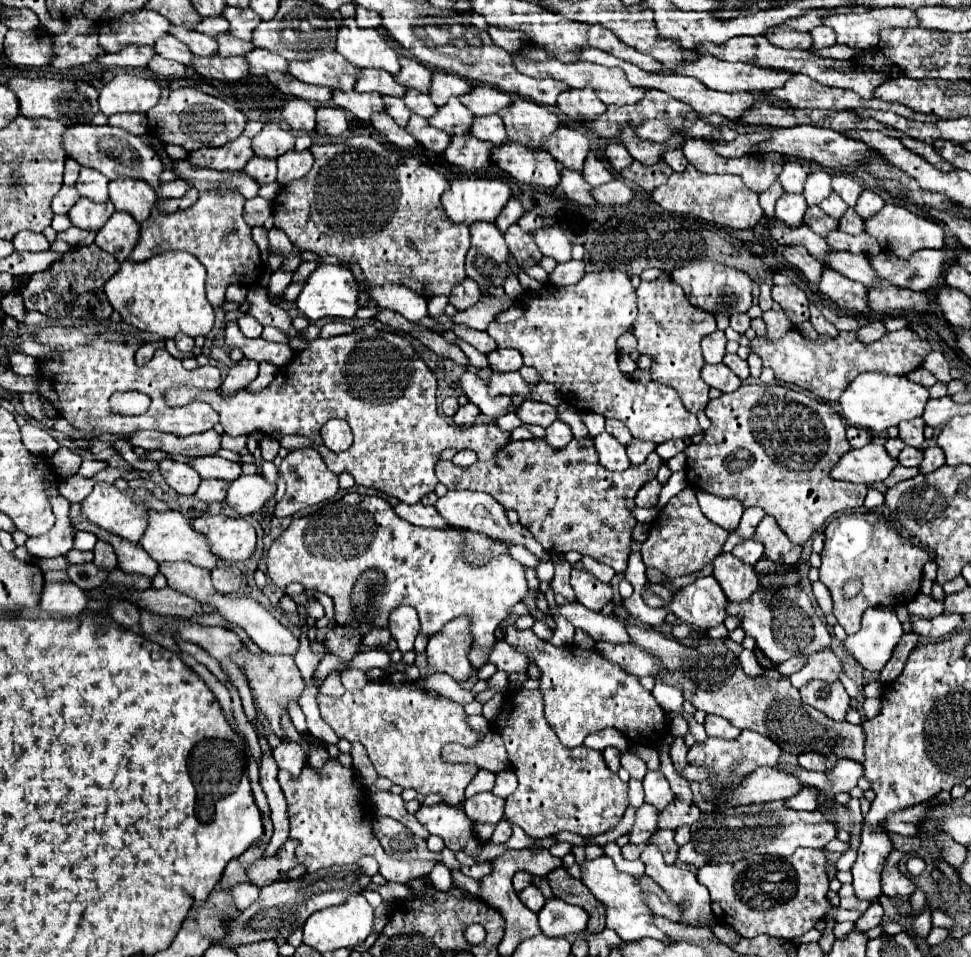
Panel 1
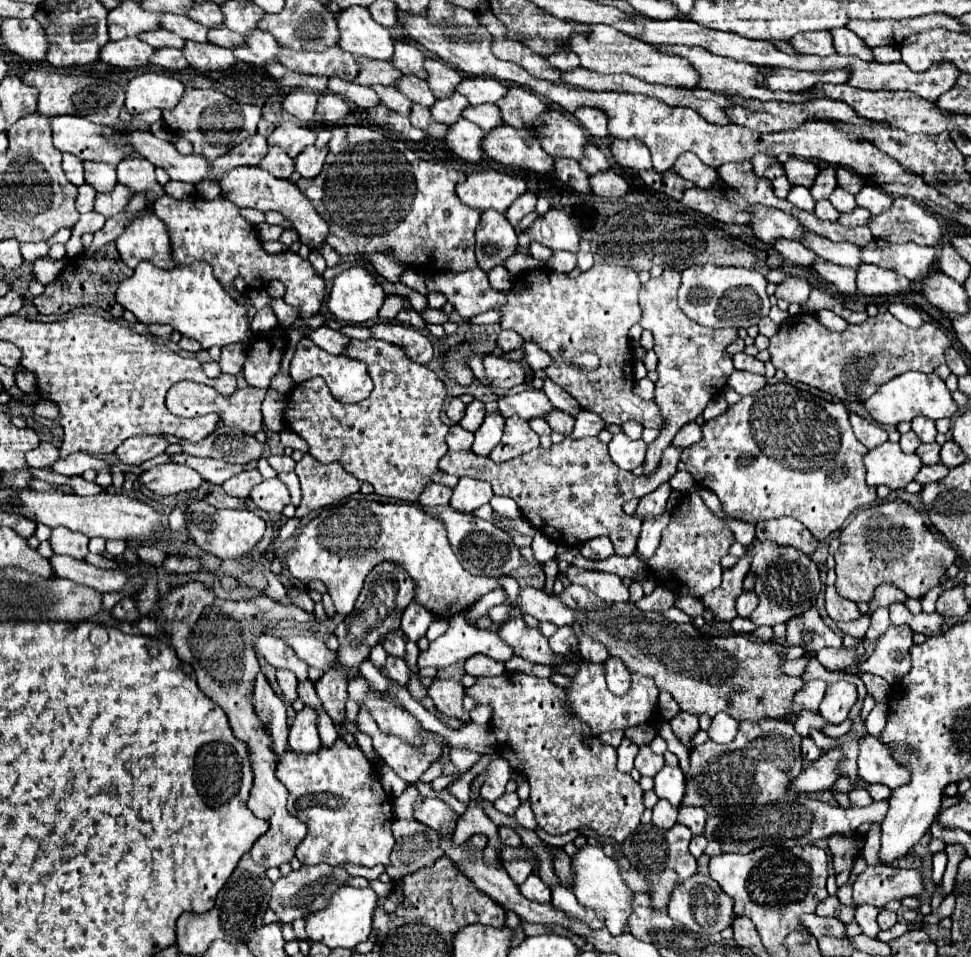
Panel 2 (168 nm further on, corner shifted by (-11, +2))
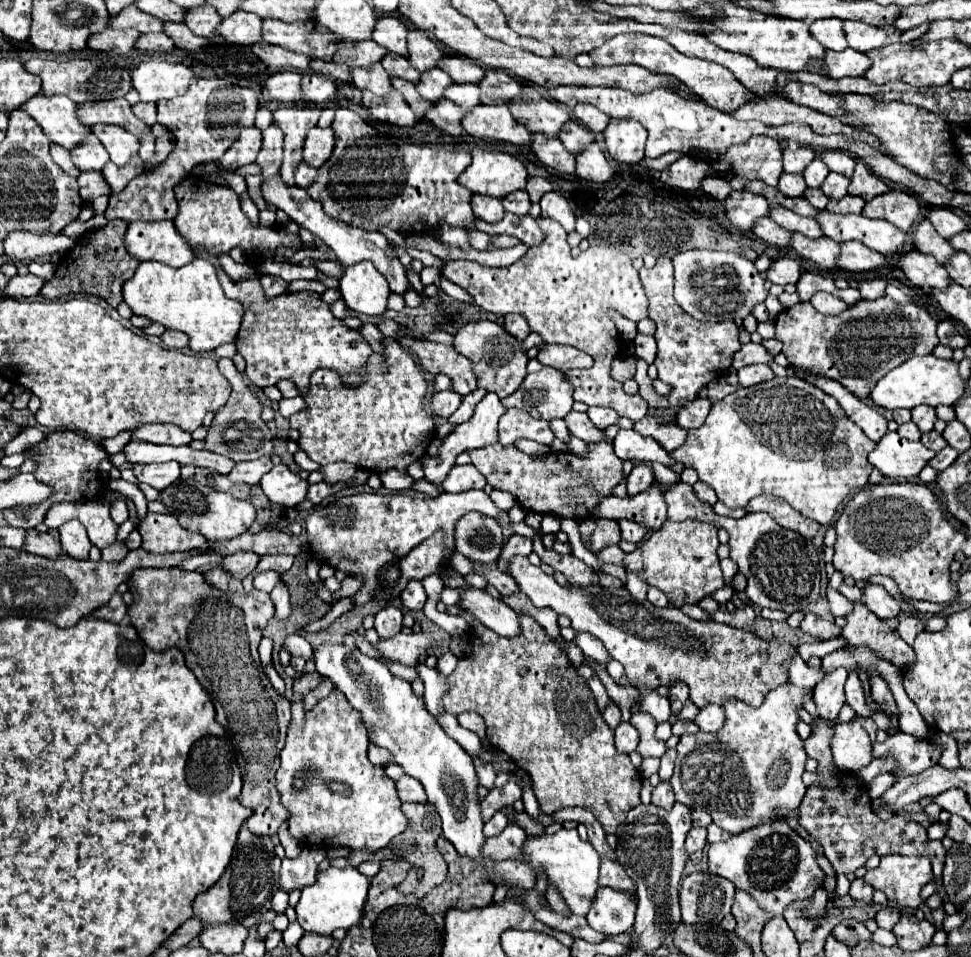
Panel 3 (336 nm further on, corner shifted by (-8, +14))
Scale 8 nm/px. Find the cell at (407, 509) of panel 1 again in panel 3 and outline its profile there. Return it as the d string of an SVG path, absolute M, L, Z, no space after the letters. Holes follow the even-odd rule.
M469 512L455 526L455 548L471 560L495 564L503 544L501 526L485 514Z

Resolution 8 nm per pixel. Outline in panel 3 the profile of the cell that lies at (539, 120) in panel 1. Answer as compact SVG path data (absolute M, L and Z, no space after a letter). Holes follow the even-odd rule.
M485 70L485 78L481 78L479 88L481 104L507 104L507 100L517 96L523 86L503 70Z

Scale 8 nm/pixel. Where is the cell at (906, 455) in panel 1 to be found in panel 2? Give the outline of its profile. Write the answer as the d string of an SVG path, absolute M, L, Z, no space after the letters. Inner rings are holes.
M936 442L932 444L920 444L916 454L924 464L938 464L940 462L940 446Z

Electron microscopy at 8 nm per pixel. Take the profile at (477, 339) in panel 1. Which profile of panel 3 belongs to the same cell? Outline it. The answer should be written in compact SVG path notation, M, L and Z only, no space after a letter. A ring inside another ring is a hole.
M507 314L503 326L505 326L505 330L507 330L509 334L513 334L513 336L519 338L519 340L525 340L525 338L529 336L529 332L531 332L525 316L521 316L521 314Z

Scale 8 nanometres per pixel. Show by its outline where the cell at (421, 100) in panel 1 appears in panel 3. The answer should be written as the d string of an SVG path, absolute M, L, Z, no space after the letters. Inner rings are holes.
M387 52L385 58L381 58L381 66L391 74L391 76L397 76L397 78L403 78L403 80L409 80L413 84L419 82L419 72L409 64L407 58L401 58L393 52Z

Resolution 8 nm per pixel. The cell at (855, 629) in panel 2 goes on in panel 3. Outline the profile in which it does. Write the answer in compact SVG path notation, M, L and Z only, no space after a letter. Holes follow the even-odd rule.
M827 588L827 600L829 600L833 616L845 616L853 608L853 604L833 588Z

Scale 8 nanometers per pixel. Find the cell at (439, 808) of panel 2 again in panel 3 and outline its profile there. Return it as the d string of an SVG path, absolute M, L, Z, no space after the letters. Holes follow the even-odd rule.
M401 776L397 782L397 794L401 798L401 802L427 802L427 794L421 786L421 782L417 782L415 778L411 776Z

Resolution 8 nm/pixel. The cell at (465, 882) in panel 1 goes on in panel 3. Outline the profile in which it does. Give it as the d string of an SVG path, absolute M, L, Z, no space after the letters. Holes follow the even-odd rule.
M425 802L425 804L403 804L403 812L409 820L409 826L403 834L397 836L397 840L389 842L389 846L385 850L379 850L381 854L381 860L405 860L409 862L411 866L417 866L417 868L423 868L423 877L414 883L413 885L404 885L401 883L396 886L397 890L403 894L414 894L417 898L421 898L423 894L427 894L433 886L439 886L445 876L447 876L447 862L443 860L443 856L439 854L437 846L435 846L435 840L441 836L441 818L435 810L433 804Z

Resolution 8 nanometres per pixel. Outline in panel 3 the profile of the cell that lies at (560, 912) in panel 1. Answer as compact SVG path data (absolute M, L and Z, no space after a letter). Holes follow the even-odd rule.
M601 888L599 896L591 904L587 922L603 934L621 934L629 932L635 920L635 894L625 894L625 890Z

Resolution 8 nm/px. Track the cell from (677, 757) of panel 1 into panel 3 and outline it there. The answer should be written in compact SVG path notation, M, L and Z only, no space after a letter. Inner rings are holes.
M673 682L673 686L669 686L669 696L667 698L671 702L671 710L679 712L689 698L689 688L683 682Z

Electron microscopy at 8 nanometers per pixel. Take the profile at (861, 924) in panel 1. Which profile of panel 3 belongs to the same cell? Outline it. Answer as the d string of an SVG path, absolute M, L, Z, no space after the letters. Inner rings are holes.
M883 908L883 910L875 916L875 920L877 920L879 928L891 930L891 928L897 924L899 916L901 916L901 914L899 914L899 910L895 910L895 908Z

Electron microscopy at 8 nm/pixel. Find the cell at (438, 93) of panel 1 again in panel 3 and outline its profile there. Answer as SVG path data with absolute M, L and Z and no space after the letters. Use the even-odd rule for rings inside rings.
M409 30L409 62L419 72L425 72L443 58L443 52L423 30Z

